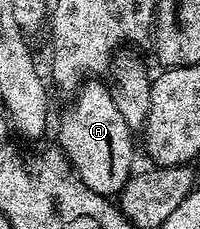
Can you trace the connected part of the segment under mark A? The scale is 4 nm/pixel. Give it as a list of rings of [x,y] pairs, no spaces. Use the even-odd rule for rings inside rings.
[[[92,78],[81,84],[74,96],[76,101],[61,114],[58,146],[72,164],[72,169],[76,171],[78,178],[82,182],[86,182],[86,186],[90,186],[90,190],[94,190],[94,194],[112,198],[122,191],[128,177],[133,175],[132,136],[134,136],[134,132],[133,129],[126,126],[126,118],[122,118],[118,106],[114,106],[111,87],[107,83],[98,84],[97,82],[97,79]]]

